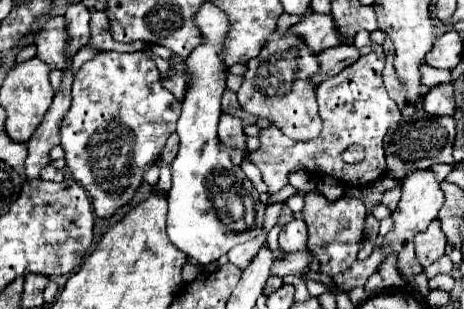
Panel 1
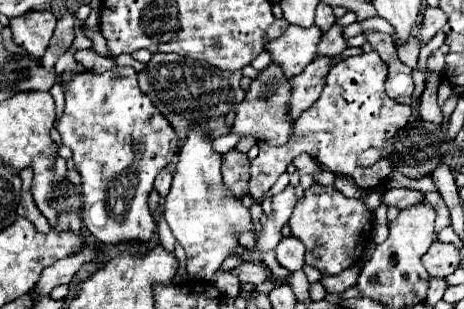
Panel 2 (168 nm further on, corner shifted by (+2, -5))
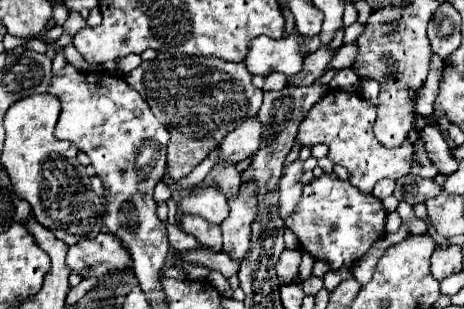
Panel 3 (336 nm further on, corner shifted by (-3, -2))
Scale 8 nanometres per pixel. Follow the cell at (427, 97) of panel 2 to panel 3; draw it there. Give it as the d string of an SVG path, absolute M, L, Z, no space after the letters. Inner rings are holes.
M432 54L428 78L426 78L426 82L422 84L422 88L416 92L416 96L412 96L412 98L414 98L414 104L416 104L416 114L420 114L420 116L430 116L430 114L432 114L432 110L434 110L434 100L436 100L438 90L440 90L442 68L444 68L444 62L440 60L440 56L434 56L434 54Z

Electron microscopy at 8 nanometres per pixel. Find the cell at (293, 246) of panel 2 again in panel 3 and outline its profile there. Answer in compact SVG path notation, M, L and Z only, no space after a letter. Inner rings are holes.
M284 250L276 264L276 276L280 284L292 284L300 276L300 250Z

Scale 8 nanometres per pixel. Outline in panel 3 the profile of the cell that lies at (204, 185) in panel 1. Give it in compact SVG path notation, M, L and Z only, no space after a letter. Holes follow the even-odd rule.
M210 186L210 188L198 188L198 190L190 192L190 196L186 196L180 202L180 212L198 214L198 216L206 218L208 222L222 224L230 210L228 210L226 196L222 192L218 192L216 186Z

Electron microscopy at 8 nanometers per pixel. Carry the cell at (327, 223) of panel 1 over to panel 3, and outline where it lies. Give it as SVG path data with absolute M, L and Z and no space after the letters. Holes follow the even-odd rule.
M330 172L330 174L322 174L322 176L314 178L312 182L308 182L304 186L300 204L294 208L292 216L288 216L286 228L290 228L298 236L300 246L308 254L312 254L318 260L326 260L332 270L340 270L340 268L352 268L354 262L360 260L368 252L368 248L384 234L386 216L388 216L388 212L384 210L384 206L378 198L374 198L372 194L362 194L356 186L340 180L334 172Z

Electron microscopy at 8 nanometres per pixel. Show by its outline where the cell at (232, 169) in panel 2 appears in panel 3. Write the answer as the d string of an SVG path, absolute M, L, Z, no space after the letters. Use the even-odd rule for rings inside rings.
M242 184L238 196L230 200L230 216L222 222L224 252L242 262L250 248L250 224L256 218L256 184Z

